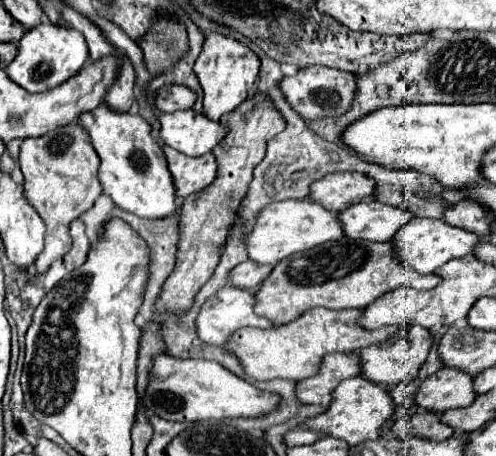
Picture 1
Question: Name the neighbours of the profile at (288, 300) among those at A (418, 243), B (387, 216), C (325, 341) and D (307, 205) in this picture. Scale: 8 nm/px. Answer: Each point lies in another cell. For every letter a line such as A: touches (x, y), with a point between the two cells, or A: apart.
A: touches (408, 263)
B: touches (366, 239)
C: touches (322, 307)
D: touches (309, 249)

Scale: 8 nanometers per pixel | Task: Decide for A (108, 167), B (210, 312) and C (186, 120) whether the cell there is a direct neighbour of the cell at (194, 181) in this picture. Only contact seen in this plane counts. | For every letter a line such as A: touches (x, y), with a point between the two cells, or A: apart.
A: touches (170, 171)
B: apart
C: touches (185, 153)

